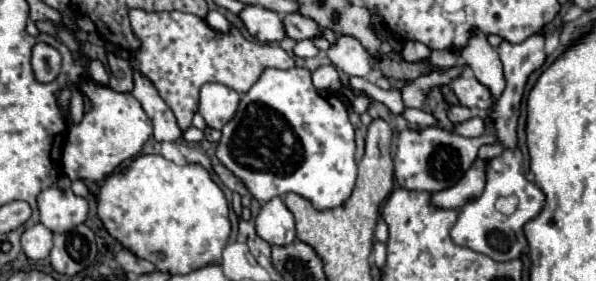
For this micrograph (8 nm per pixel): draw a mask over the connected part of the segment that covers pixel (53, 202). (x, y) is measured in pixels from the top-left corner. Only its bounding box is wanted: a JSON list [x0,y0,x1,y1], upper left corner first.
[37,176,89,232]

